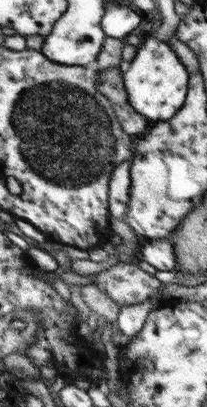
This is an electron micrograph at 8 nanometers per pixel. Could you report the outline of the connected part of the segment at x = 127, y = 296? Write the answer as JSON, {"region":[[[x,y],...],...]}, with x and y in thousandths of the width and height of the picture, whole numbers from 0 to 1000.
{"region":[[[585,641],[512,666],[454,673],[444,695],[473,698],[589,757],[700,744],[802,700],[744,673],[696,666],[671,649]]]}

